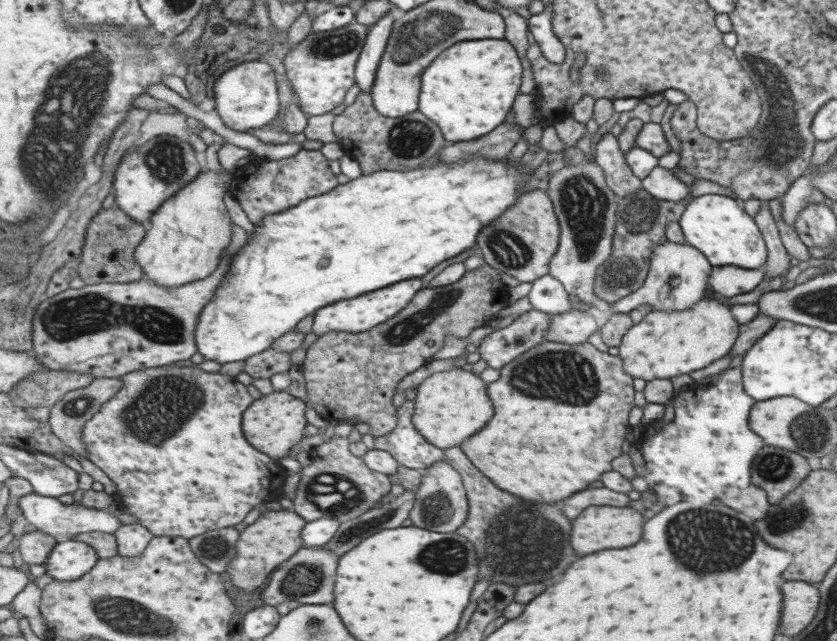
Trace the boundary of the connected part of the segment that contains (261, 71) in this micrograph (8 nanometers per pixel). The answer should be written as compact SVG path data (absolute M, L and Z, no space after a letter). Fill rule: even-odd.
M245 61L224 72L213 84L216 110L225 126L249 132L252 128L265 129L281 110L277 74L271 64L263 61Z

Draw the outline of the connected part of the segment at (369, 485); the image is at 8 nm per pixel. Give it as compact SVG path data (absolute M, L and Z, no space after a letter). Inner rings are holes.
M337 438L333 442L324 443L317 448L316 455L315 460L312 460L311 464L301 471L301 479L296 490L296 499L294 501L295 511L301 517L305 517L305 520L308 520L308 522L313 522L324 517L319 506L313 506L311 504L309 494L315 488L331 489L337 478L347 479L353 486L357 486L363 492L365 500L369 500L371 504L375 504L375 502L380 504L380 500L389 494L392 484L388 476L369 468L365 464L363 457L354 456L350 450L349 440L345 442L345 438Z

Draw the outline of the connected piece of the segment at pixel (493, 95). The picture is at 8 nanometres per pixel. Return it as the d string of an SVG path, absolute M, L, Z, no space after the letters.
M505 39L465 40L447 48L421 74L421 114L435 122L445 140L473 140L499 126L519 90L521 64Z

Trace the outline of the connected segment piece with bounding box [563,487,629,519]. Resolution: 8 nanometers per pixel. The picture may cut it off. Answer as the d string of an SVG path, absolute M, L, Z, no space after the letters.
M585 488L572 495L572 498L564 499L563 512L569 512L569 519L574 519L581 512L585 512L587 506L627 506L629 499L625 493L613 492L607 488Z

